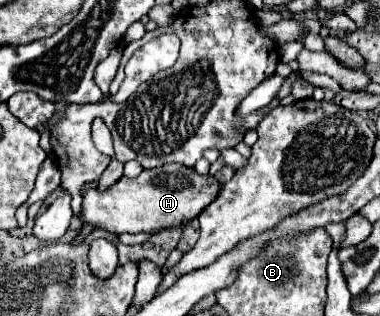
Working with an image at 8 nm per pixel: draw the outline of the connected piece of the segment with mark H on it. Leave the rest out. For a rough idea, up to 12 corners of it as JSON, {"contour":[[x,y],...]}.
{"contour":[[181,164],[83,194],[79,220],[111,234],[161,232],[221,190]]}

